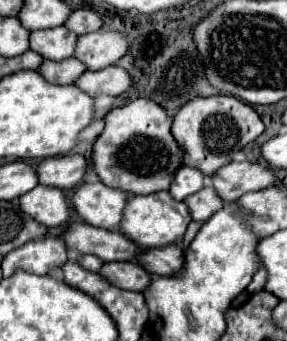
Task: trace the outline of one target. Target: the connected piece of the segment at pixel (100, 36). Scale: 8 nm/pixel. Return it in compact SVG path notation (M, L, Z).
M98 30L92 34L78 36L74 58L78 58L88 70L102 70L116 64L128 50L128 40L120 32Z

